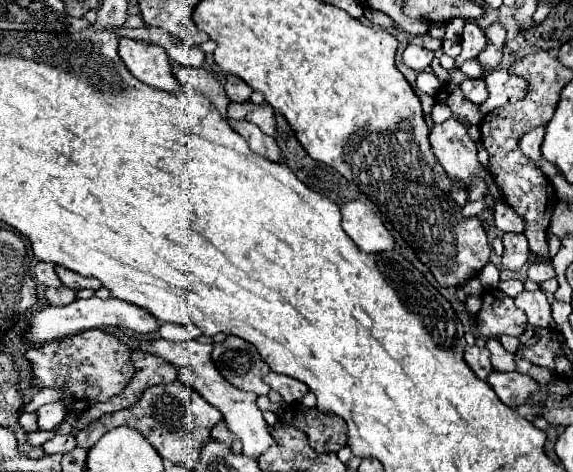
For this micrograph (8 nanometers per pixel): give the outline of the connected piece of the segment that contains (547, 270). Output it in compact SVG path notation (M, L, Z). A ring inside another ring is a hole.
M535 261L529 267L529 279L535 283L543 283L543 281L553 279L553 277L555 277L555 269L553 269L551 261Z

